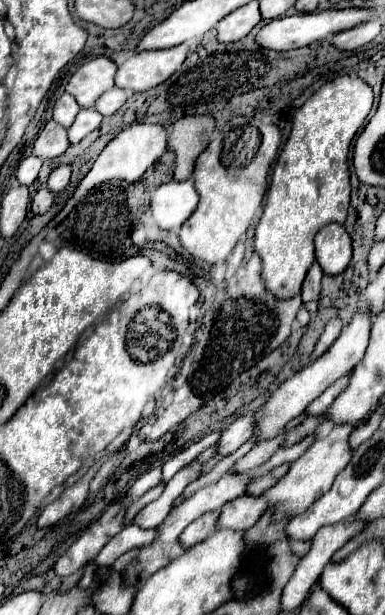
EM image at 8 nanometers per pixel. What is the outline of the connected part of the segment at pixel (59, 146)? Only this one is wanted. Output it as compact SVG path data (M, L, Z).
M49 120L33 144L33 154L39 156L41 160L57 158L67 150L67 146L69 146L67 130L59 126L55 120Z

